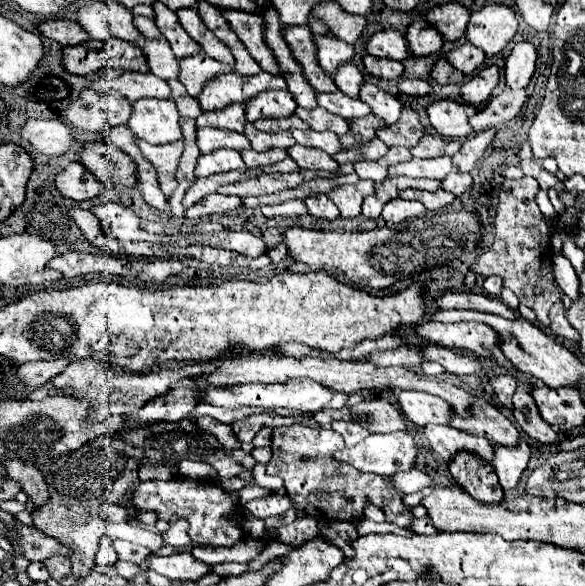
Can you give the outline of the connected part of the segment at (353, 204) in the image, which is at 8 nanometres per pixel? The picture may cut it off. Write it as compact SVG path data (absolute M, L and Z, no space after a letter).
M359 180L357 184L333 188L327 192L327 196L335 202L343 218L355 218L361 214L361 202L365 196L369 196L375 190L375 182L371 180Z

